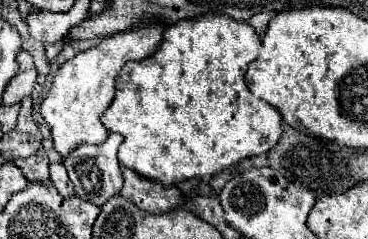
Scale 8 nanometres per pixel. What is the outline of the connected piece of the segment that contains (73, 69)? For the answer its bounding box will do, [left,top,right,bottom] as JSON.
[40,23,164,159]

